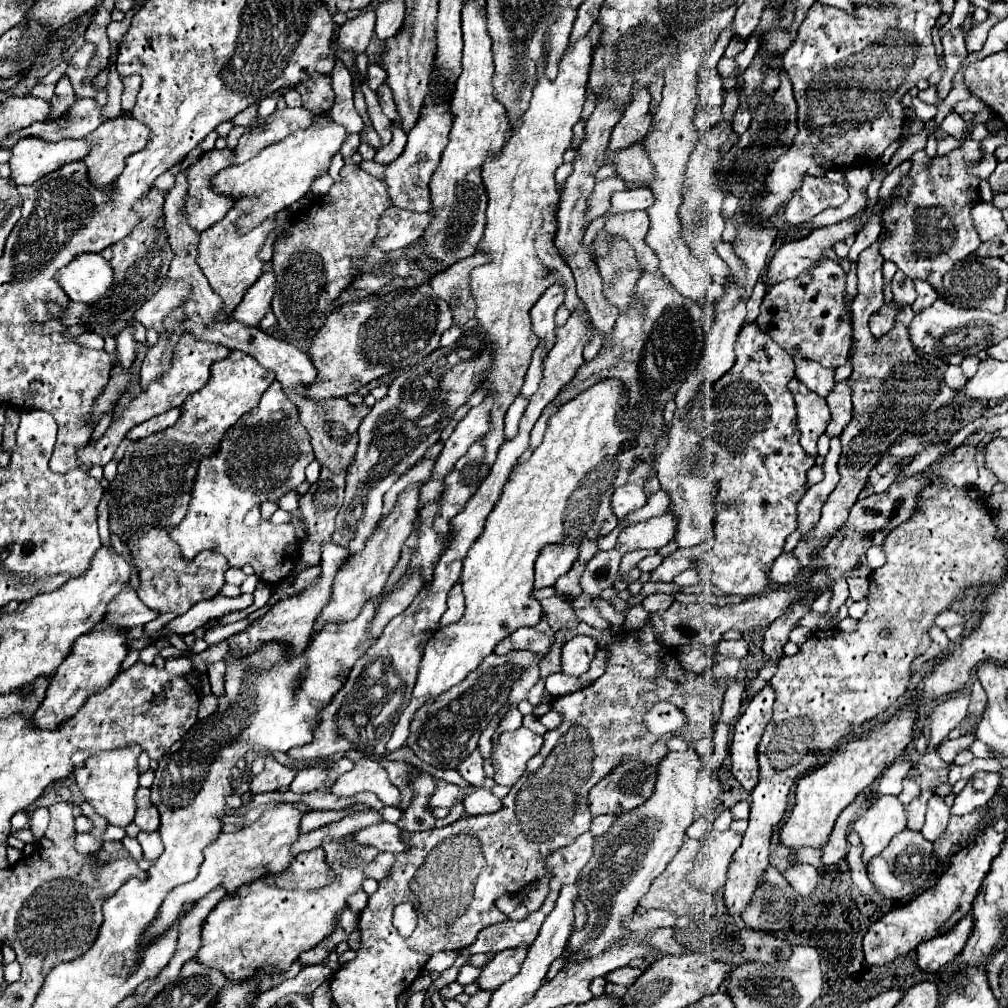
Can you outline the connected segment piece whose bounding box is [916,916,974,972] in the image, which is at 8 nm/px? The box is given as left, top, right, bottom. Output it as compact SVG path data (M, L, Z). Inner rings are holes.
M966 916L950 932L936 936L928 942L922 942L916 948L916 954L918 954L916 966L924 972L938 972L944 964L952 962L962 952L962 948L966 946L966 940L972 934L972 926L974 926L972 918Z

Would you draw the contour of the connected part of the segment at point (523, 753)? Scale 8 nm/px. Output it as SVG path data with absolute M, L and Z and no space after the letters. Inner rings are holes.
M518 728L514 732L502 732L498 736L498 746L492 748L494 782L512 786L526 770L526 762L538 754L542 746L542 736L530 732L528 728Z

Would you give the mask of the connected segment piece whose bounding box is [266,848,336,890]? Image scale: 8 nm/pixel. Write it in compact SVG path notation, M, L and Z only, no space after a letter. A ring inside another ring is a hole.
M316 848L312 852L298 854L294 858L294 864L290 864L286 872L278 876L268 876L266 882L286 890L314 890L330 884L334 876L336 874L326 864L326 854L322 852L322 848Z

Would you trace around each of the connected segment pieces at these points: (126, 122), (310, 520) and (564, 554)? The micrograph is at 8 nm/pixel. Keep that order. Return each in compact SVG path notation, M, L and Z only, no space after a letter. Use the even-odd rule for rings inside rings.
M116 118L116 120L106 120L106 124L100 124L94 132L90 132L90 152L82 158L86 168L88 168L88 180L104 190L112 190L112 182L122 174L122 168L126 164L126 158L130 154L140 152L146 142L148 142L150 130L138 122L136 118Z
M322 468L320 482L306 494L310 498L300 498L298 508L302 512L302 520L306 520L306 538L312 544L304 546L308 552L302 552L302 558L312 566L320 562L320 548L334 532L334 518L344 500L344 486L346 480L342 472L332 474L330 470Z
M550 544L542 548L536 560L536 582L534 588L554 586L578 558L578 544Z

